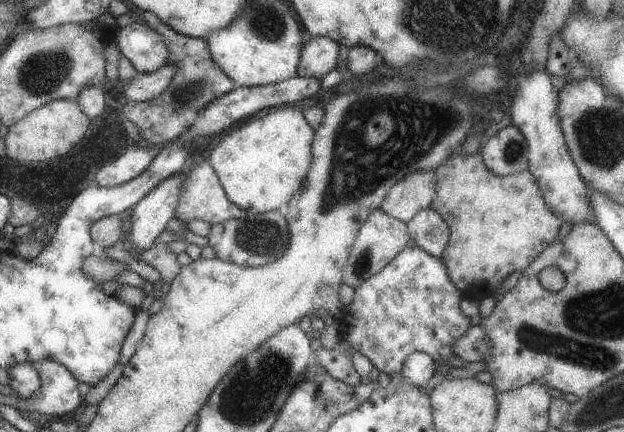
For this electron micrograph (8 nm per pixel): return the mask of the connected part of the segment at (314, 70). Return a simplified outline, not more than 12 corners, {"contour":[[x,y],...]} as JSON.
{"contour":[[310,36],[296,74],[321,80],[336,67],[337,42]]}

